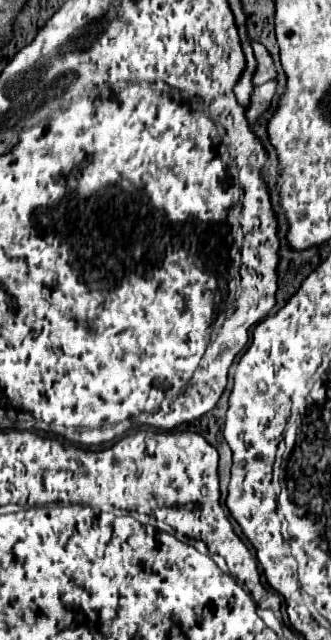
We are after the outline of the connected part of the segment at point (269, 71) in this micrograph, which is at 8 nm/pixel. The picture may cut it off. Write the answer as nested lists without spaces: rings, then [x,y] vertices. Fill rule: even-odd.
[[[252,42],[252,48],[254,48],[256,62],[258,62],[258,70],[254,74],[254,86],[264,84],[268,80],[274,80],[276,78],[276,66],[274,66],[274,60],[272,60],[270,52],[266,50],[266,46],[258,44],[258,42]]]

